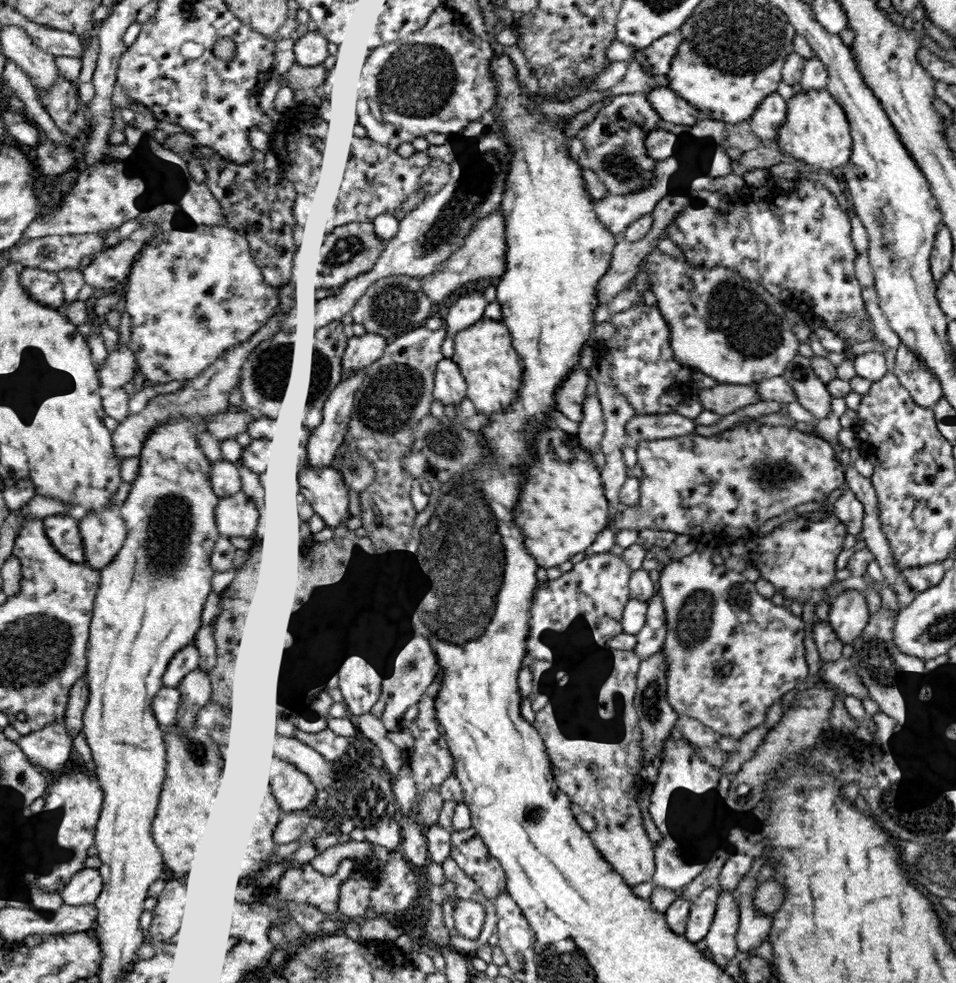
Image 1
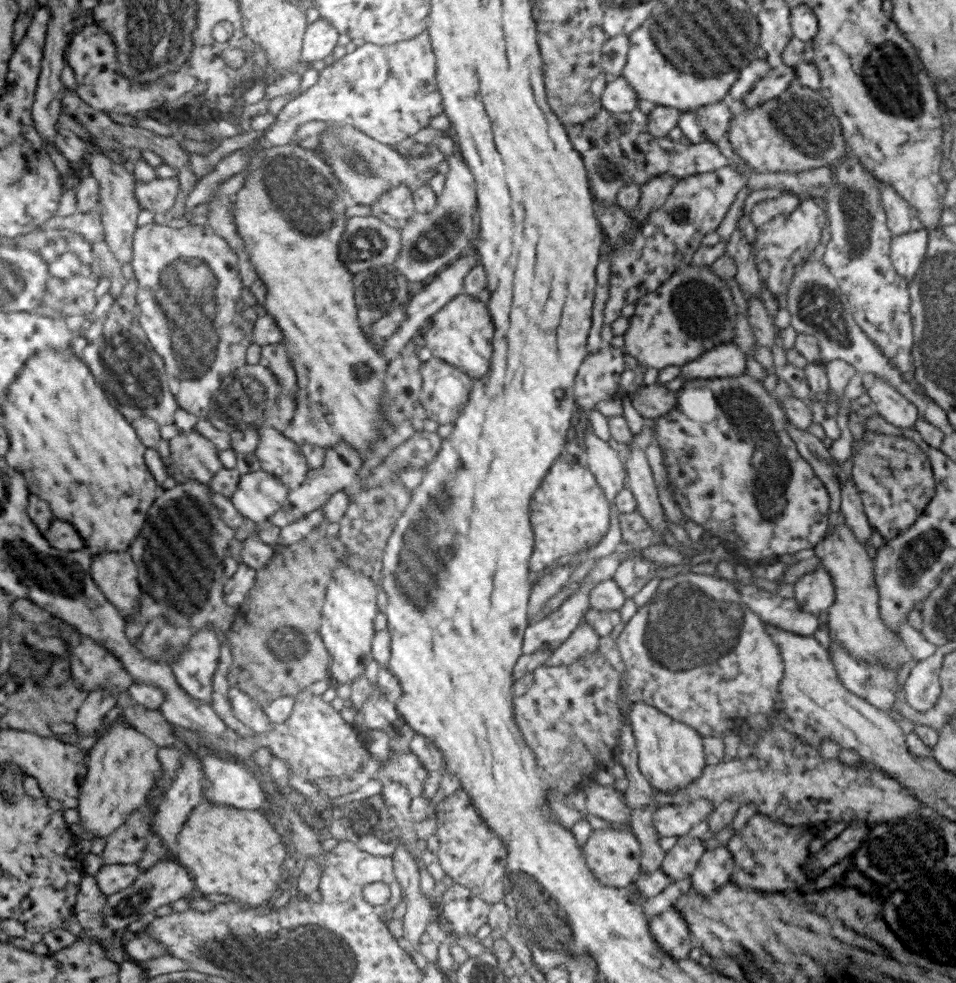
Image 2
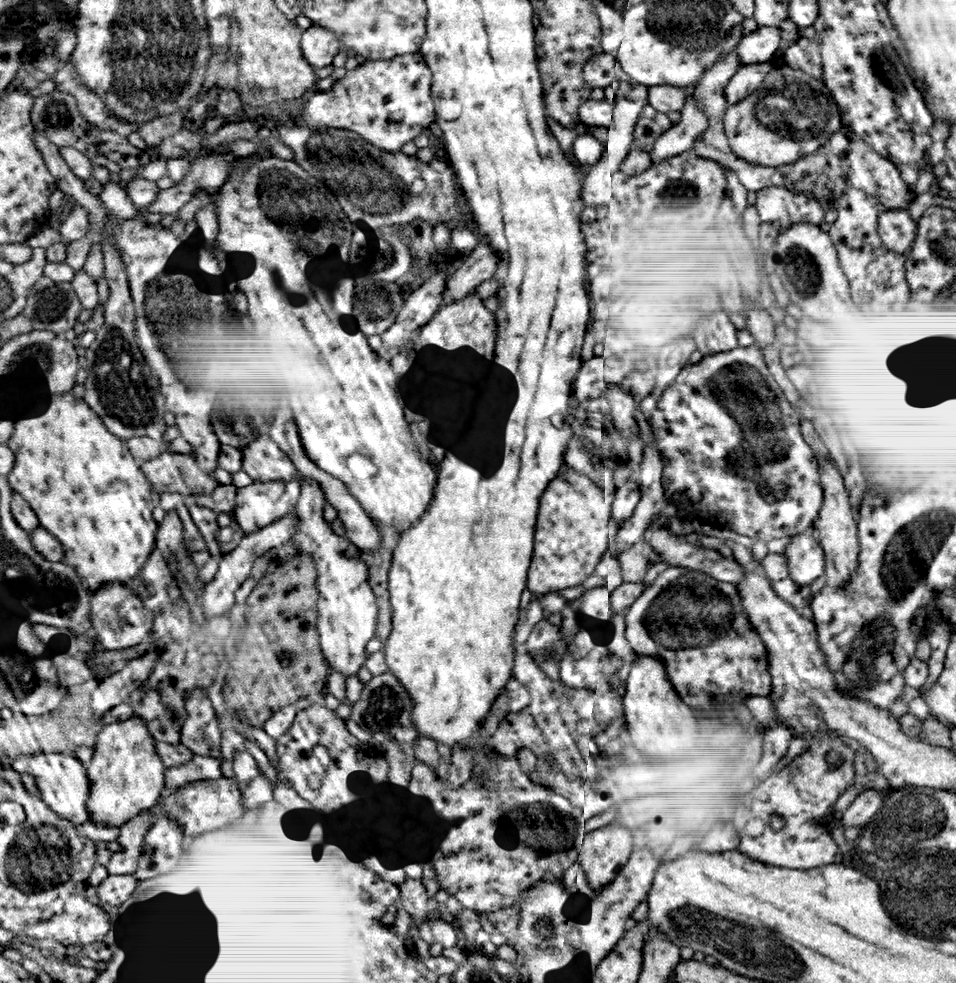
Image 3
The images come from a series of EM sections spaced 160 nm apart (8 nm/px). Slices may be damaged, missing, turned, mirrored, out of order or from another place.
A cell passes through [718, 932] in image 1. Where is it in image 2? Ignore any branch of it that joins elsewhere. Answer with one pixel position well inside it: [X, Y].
[715, 866]

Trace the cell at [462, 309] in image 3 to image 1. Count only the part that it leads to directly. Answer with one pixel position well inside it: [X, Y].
[486, 353]

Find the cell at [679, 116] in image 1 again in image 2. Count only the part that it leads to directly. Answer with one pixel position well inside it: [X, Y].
[617, 96]

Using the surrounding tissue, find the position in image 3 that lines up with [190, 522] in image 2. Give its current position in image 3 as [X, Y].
[189, 538]

